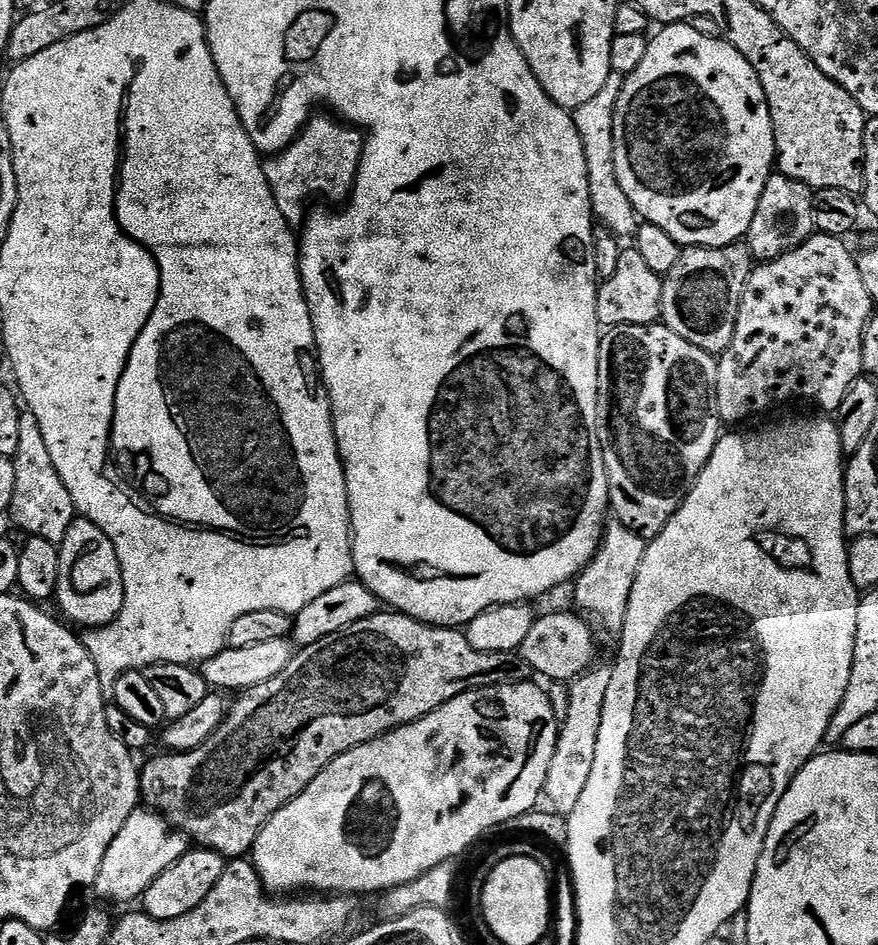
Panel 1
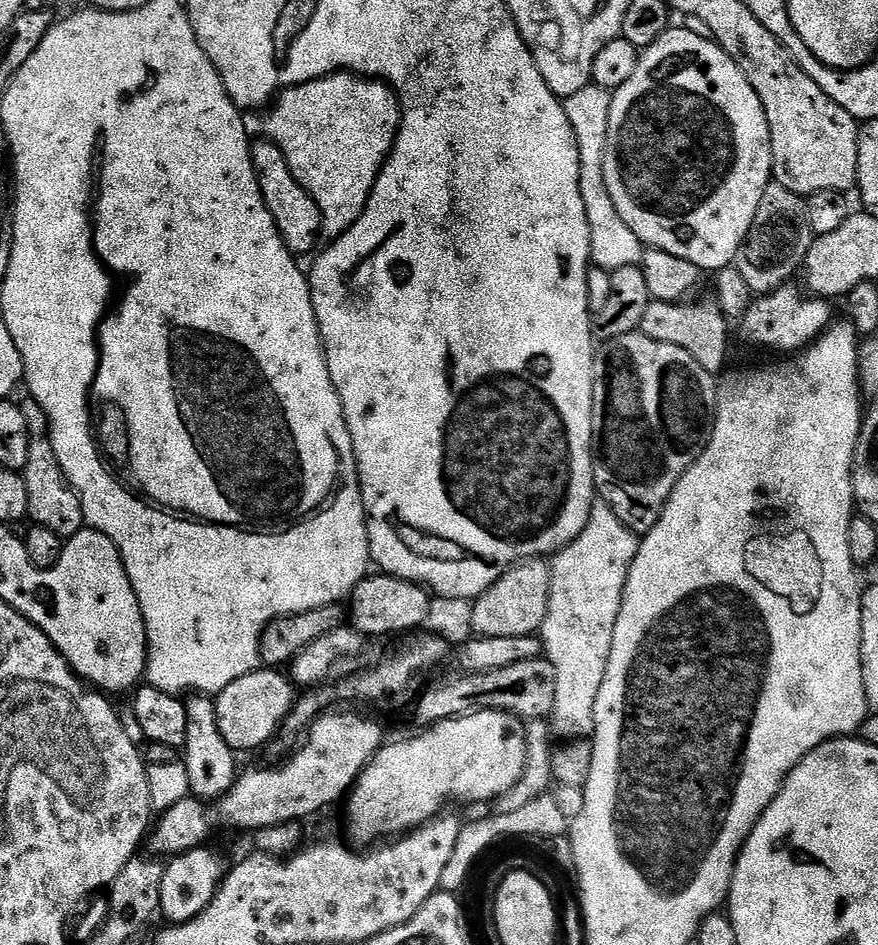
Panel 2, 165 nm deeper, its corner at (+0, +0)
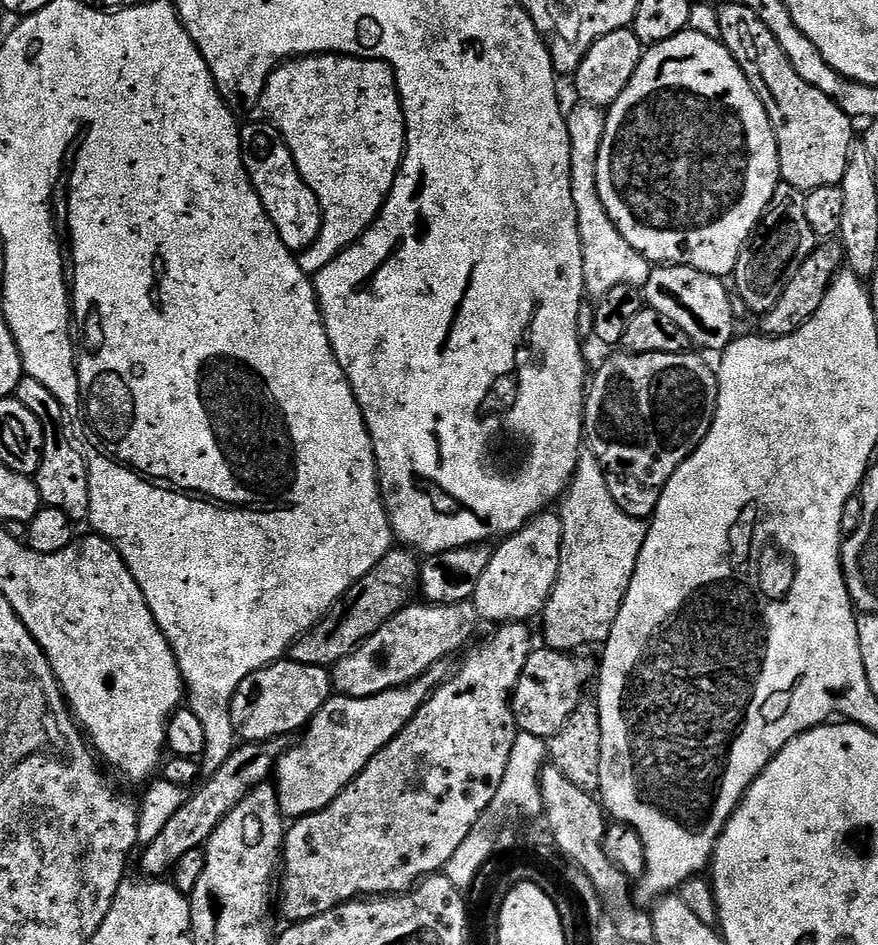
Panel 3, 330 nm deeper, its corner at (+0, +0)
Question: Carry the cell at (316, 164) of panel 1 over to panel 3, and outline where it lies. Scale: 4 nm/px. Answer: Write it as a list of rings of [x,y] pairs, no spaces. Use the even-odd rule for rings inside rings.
[[[317,54],[290,58],[267,79],[260,92],[258,112],[277,128],[293,155],[298,172],[320,203],[323,212],[321,232],[308,249],[296,256],[301,270],[314,278],[376,220],[404,161],[406,126],[396,89],[396,72],[385,60],[370,60],[363,56]]]

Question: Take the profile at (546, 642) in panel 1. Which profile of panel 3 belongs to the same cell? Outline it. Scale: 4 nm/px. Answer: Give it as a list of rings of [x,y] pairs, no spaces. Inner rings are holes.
[[[440,666],[432,668],[417,680],[403,684],[401,688],[391,688],[382,694],[374,694],[370,698],[350,698],[339,694],[330,697],[322,706],[322,710],[318,710],[318,714],[314,714],[314,718],[309,722],[303,733],[304,741],[301,744],[293,743],[276,763],[274,787],[276,797],[280,800],[280,811],[285,817],[309,816],[315,812],[321,812],[323,808],[328,808],[330,802],[334,802],[334,798],[338,798],[343,788],[364,769],[366,762],[370,762],[370,758],[374,758],[374,754],[378,754],[382,746],[389,744],[408,725],[410,718],[414,718],[417,710],[444,683],[446,672],[442,669],[443,667]]]

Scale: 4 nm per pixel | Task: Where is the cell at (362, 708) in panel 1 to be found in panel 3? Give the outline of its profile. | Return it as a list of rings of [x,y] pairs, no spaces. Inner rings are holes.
[[[547,646],[537,647],[529,654],[511,698],[512,713],[520,732],[543,738],[558,734],[563,723],[582,703],[580,695],[583,694],[588,679],[591,676],[593,679],[594,676],[594,660],[584,655],[588,654],[575,656]]]

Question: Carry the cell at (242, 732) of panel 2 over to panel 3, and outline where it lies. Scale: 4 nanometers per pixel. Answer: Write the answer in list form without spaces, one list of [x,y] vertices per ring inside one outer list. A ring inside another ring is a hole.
[[[290,658],[277,660],[252,672],[250,678],[240,683],[230,705],[232,725],[237,737],[244,742],[288,738],[291,732],[299,733],[307,729],[314,714],[318,714],[318,710],[322,710],[322,706],[333,695],[329,669],[306,666]]]

